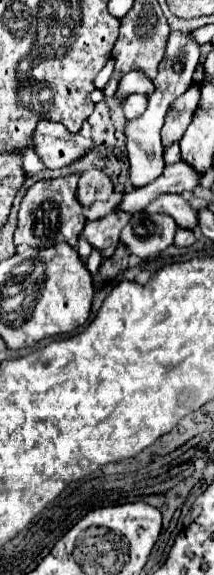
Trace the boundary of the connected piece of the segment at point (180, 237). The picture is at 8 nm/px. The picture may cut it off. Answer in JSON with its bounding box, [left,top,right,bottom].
[174,227,196,247]

